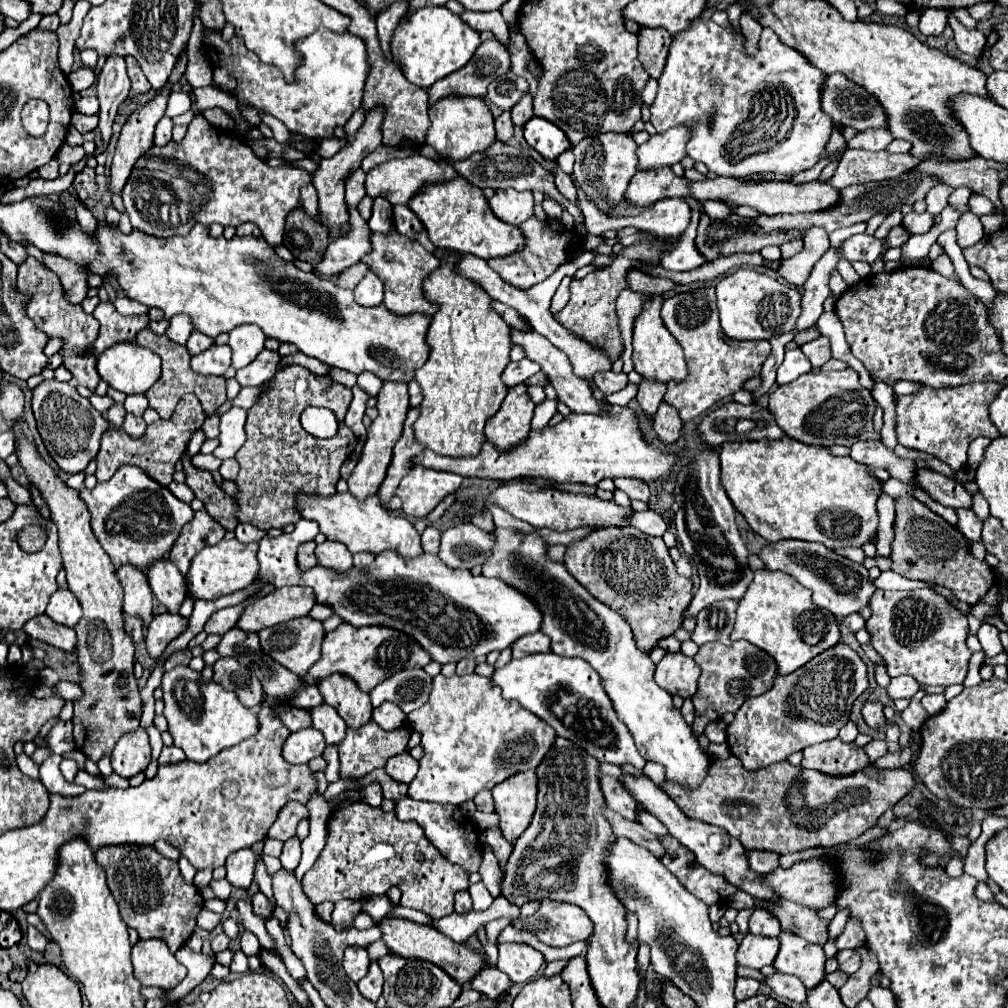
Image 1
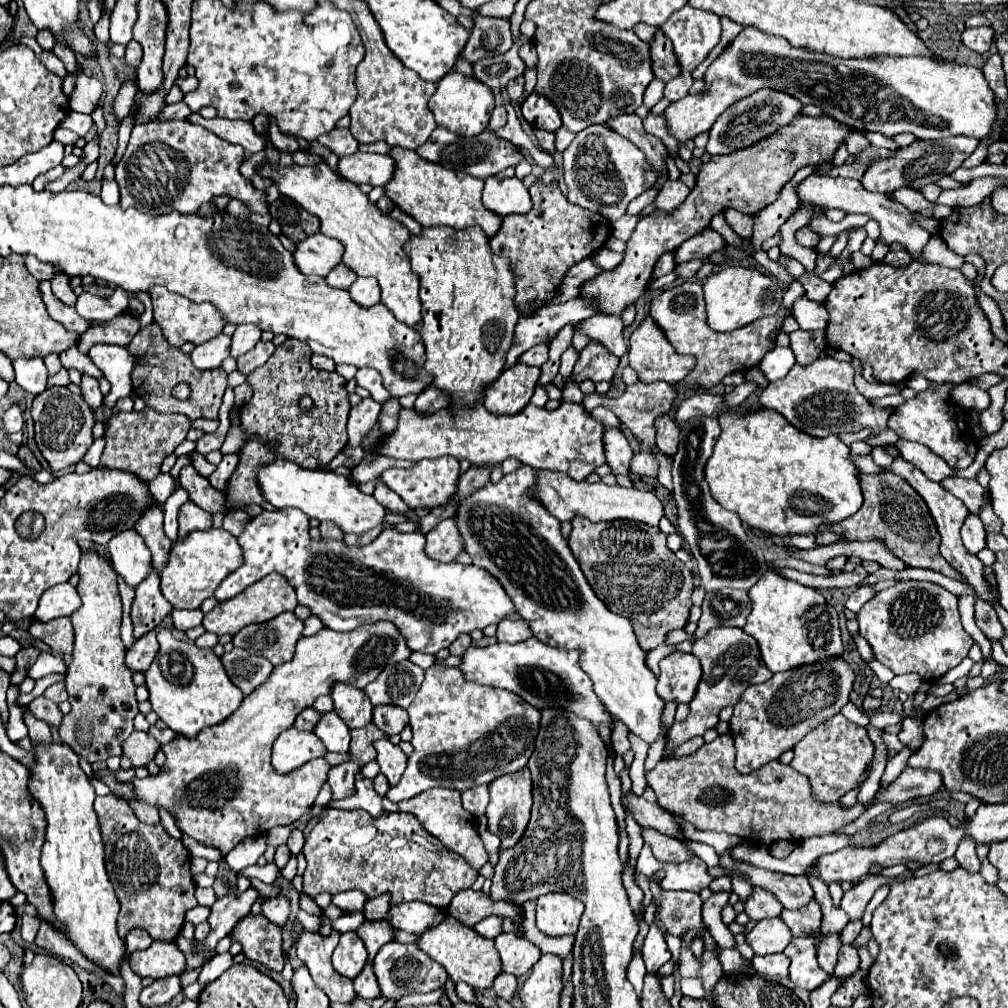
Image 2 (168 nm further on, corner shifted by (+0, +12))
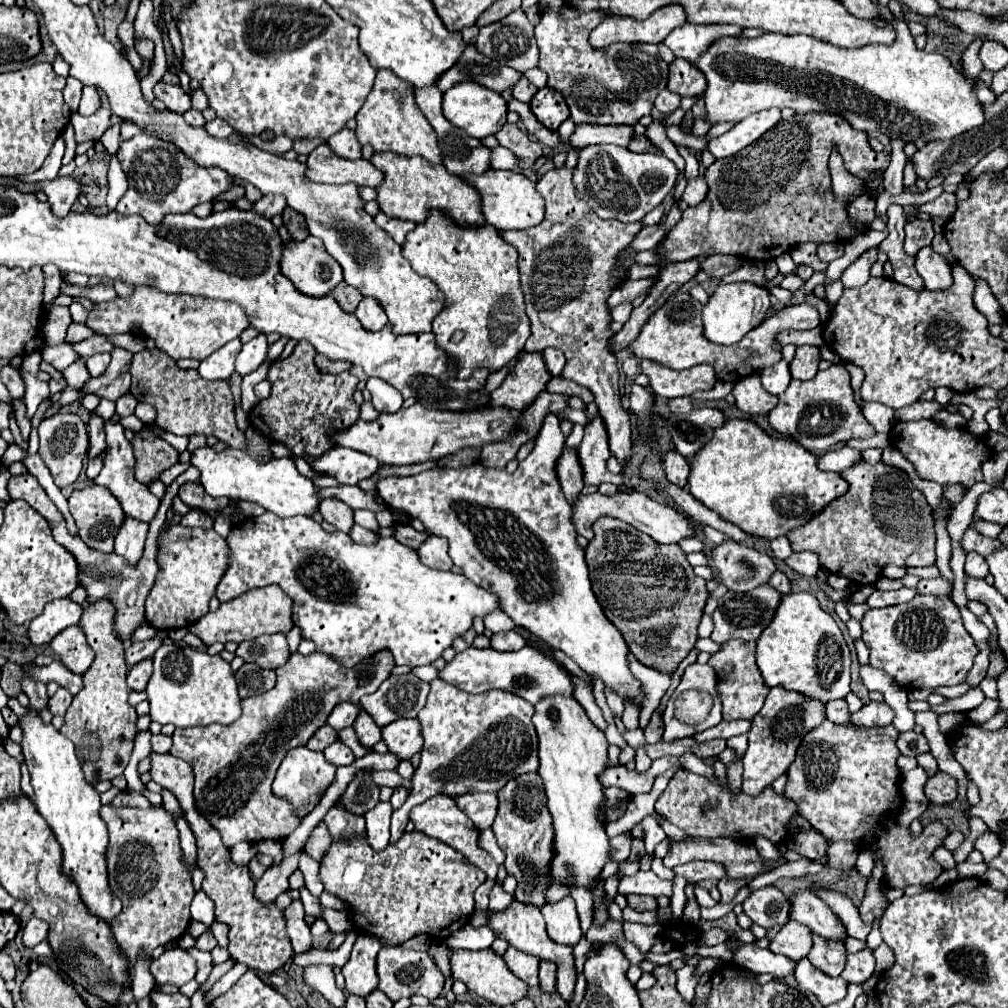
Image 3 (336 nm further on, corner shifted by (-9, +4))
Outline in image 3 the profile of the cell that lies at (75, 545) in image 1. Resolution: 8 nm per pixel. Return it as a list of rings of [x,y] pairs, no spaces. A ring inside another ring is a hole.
[[[106,600],[88,606],[80,626],[88,638],[88,644],[96,652],[96,660],[82,676],[84,690],[74,696],[70,708],[64,714],[64,726],[60,732],[74,742],[86,780],[94,786],[100,780],[112,780],[124,772],[134,748],[132,740],[136,736],[138,716],[136,710],[128,704],[128,668],[124,664],[124,644],[114,632],[114,606]]]

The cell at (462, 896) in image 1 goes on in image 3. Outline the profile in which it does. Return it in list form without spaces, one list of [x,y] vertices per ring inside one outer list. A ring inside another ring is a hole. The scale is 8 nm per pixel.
[[[512,902],[508,910],[504,912],[490,912],[488,916],[488,928],[494,930],[496,938],[504,938],[510,946],[538,956],[540,960],[550,960],[554,964],[558,964],[558,994],[562,996],[562,1000],[570,1002],[574,996],[574,984],[576,984],[576,966],[574,966],[574,954],[572,954],[572,946],[560,946],[556,942],[552,942],[546,934],[544,928],[544,918],[540,914],[540,908],[530,906],[530,904],[520,904],[520,902]]]

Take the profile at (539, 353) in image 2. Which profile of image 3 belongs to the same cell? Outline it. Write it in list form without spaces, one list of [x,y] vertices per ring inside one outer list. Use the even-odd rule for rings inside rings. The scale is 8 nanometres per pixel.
[[[546,348],[542,354],[544,354],[544,362],[546,362],[550,374],[552,376],[560,376],[562,368],[566,364],[566,358],[562,356],[562,350],[558,350],[558,348]]]

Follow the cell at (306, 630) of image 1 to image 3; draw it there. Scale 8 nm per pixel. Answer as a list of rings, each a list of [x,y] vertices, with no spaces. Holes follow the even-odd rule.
[[[270,634],[270,636],[258,636],[254,640],[238,644],[236,656],[240,656],[244,662],[254,662],[260,668],[274,670],[288,660],[290,652],[284,634]]]

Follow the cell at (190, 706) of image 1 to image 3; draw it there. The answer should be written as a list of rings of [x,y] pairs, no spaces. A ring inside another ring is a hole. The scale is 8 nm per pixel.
[[[160,646],[152,656],[154,672],[148,680],[146,694],[150,718],[174,726],[206,726],[212,722],[232,724],[240,718],[240,696],[230,664],[220,656],[198,652],[190,646]]]

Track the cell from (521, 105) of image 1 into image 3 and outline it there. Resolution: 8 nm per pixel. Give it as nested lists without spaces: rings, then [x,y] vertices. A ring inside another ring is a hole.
[[[522,76],[522,80],[518,80],[518,84],[514,84],[512,94],[514,94],[514,98],[520,100],[520,102],[530,102],[532,96],[536,94],[536,90],[538,90],[538,88],[536,88],[534,84],[530,84],[530,82]]]

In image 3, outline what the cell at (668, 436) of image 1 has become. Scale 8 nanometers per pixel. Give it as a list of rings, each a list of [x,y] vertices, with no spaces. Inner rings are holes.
[[[670,450],[664,456],[664,470],[666,470],[666,480],[670,484],[676,484],[680,488],[686,486],[686,478],[690,474],[690,466],[686,462],[686,458],[674,450]]]

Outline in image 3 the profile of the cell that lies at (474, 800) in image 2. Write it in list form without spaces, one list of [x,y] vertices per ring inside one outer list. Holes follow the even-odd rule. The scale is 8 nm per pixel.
[[[466,792],[462,796],[454,796],[458,802],[458,808],[466,812],[466,816],[474,822],[478,830],[486,830],[492,826],[496,818],[498,798],[496,794],[482,794],[482,792]]]

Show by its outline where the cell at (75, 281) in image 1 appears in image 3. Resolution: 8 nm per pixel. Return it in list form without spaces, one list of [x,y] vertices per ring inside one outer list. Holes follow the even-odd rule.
[[[56,306],[46,314],[46,324],[42,324],[42,334],[46,336],[48,346],[62,344],[66,338],[66,328],[72,322],[68,308]]]

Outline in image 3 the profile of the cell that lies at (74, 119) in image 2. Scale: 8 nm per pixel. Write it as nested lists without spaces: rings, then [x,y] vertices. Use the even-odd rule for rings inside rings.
[[[60,135],[54,142],[50,154],[44,161],[43,166],[34,173],[26,175],[18,175],[17,179],[23,182],[38,182],[42,180],[52,180],[58,176],[58,172],[62,166],[61,161],[65,152],[65,142]]]

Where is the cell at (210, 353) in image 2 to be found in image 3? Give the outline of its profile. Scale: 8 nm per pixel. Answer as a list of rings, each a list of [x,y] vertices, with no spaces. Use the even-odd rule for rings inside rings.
[[[230,340],[226,346],[222,346],[220,350],[216,350],[214,354],[210,354],[206,360],[200,362],[200,376],[206,380],[228,380],[234,372],[234,360],[238,356],[242,348],[242,342]]]

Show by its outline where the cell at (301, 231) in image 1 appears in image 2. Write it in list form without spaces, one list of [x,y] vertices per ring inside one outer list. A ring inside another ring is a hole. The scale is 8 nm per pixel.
[[[279,196],[269,210],[271,216],[279,222],[283,234],[293,242],[301,242],[305,236],[319,232],[317,216],[305,212],[295,200],[289,200],[287,196]]]

